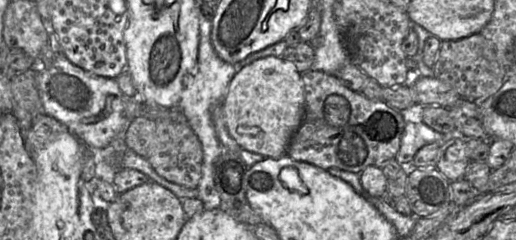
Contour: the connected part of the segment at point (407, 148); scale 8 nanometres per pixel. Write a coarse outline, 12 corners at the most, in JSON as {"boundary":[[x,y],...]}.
{"boundary":[[406,109],[399,112],[405,127],[395,160],[412,168],[423,146],[446,142],[459,133],[444,135],[425,125]]}

